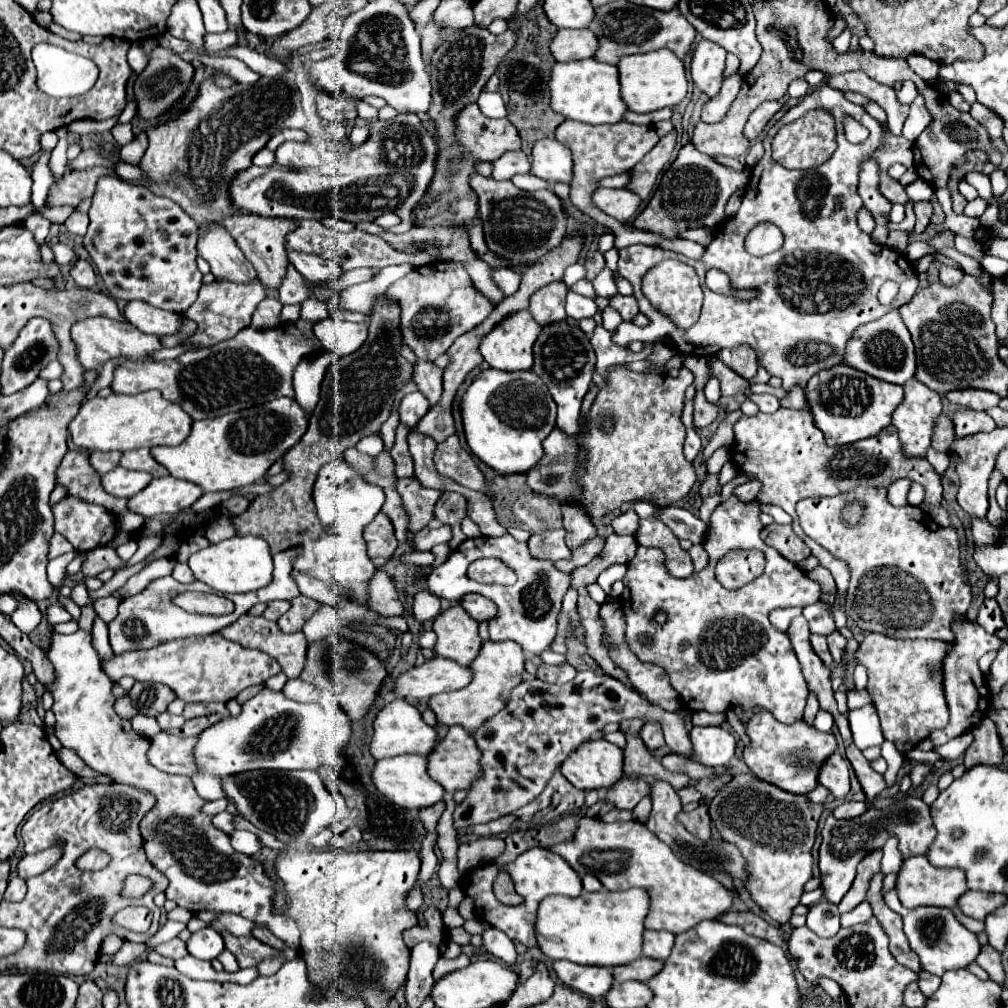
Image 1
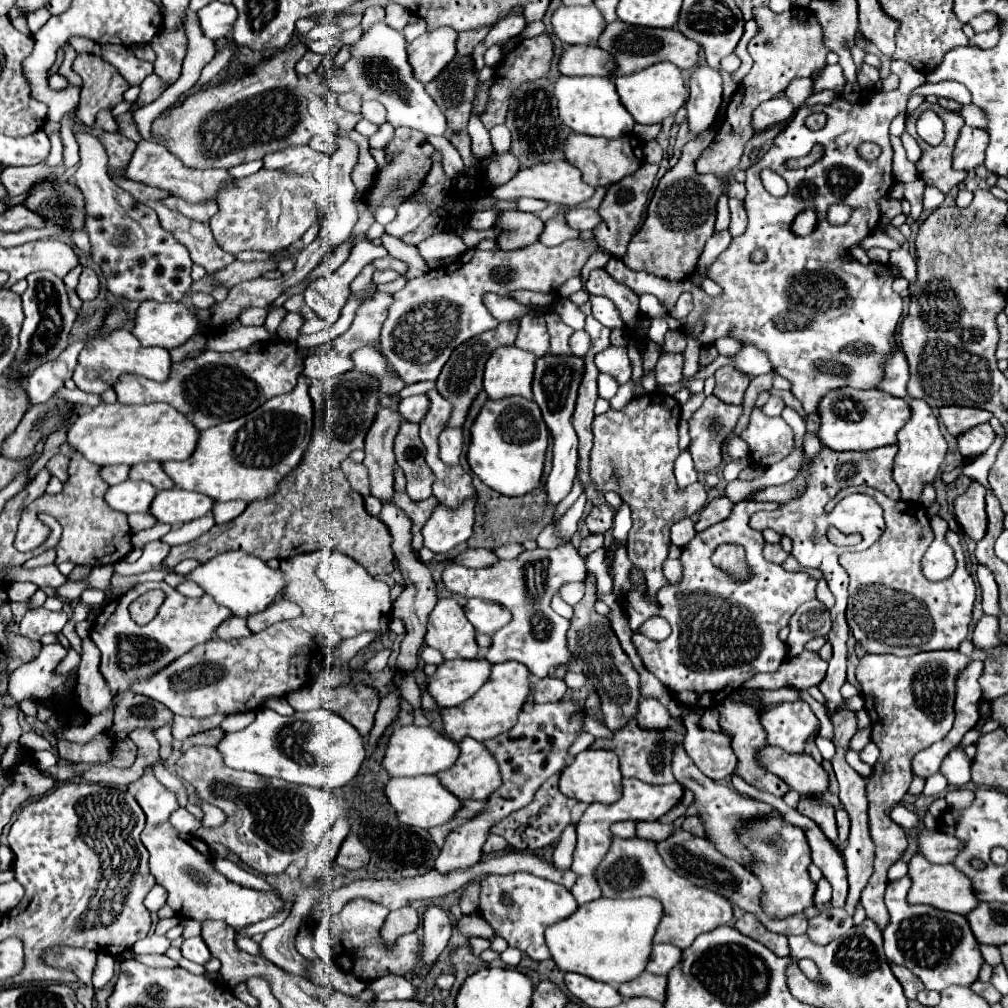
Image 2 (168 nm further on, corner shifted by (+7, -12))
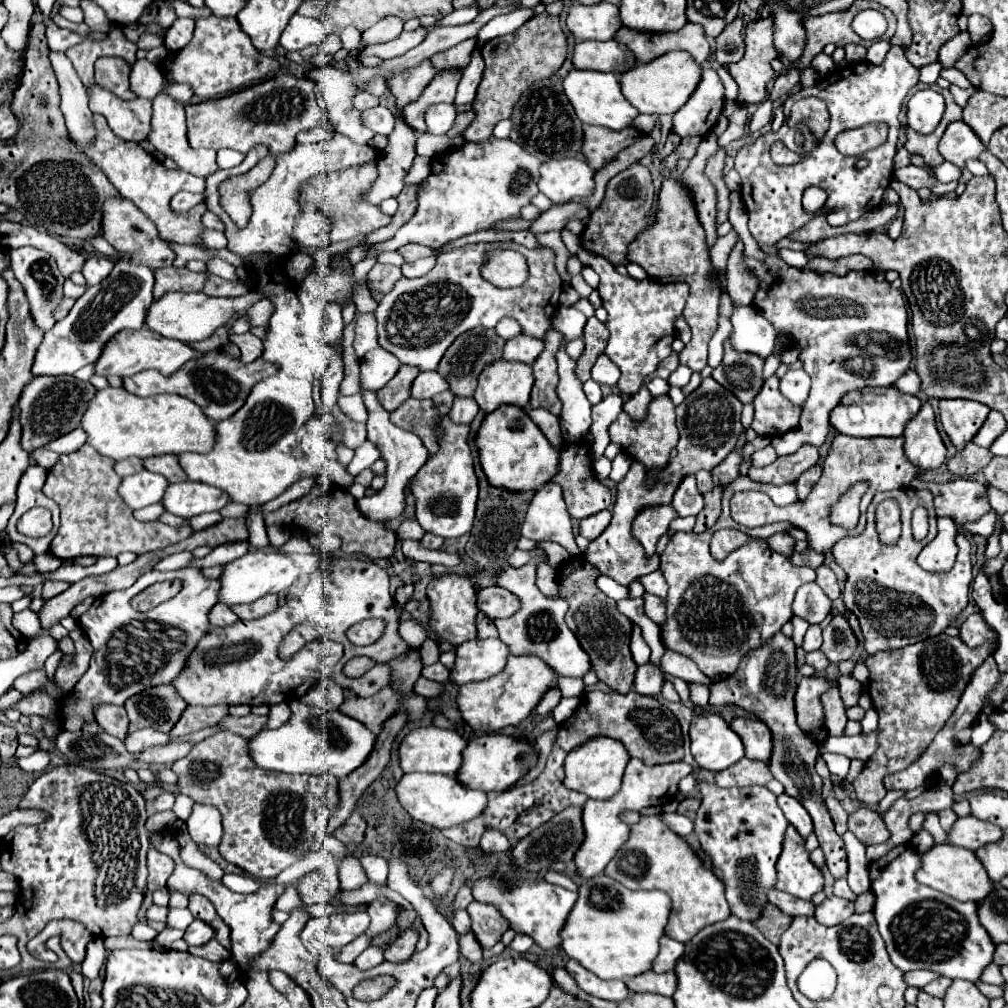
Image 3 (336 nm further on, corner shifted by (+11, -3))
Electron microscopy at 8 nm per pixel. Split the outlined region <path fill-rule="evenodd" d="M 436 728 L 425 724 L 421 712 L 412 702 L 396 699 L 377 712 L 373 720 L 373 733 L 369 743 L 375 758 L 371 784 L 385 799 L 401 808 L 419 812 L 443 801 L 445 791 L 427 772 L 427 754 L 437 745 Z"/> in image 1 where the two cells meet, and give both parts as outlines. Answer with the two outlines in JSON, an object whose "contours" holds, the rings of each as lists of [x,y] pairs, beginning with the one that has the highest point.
{"contours":[[[[396,699],[386,704],[375,715],[369,751],[375,760],[403,754],[419,754],[427,757],[427,754],[434,749],[434,745],[437,745],[437,741],[436,728],[425,724],[418,708],[412,702]]],[[[403,754],[375,760],[371,772],[371,784],[378,793],[394,805],[414,810],[414,812],[427,809],[427,806],[432,807],[436,802],[443,801],[445,797],[444,788],[427,772],[426,757],[419,754]]]]}

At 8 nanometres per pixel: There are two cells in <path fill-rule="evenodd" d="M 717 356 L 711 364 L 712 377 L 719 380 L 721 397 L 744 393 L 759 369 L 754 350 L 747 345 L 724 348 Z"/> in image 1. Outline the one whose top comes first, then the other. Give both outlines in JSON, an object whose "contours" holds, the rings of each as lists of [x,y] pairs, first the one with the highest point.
{"contours":[[[[743,345],[736,348],[724,348],[717,354],[717,358],[729,366],[733,372],[749,381],[757,374],[759,364],[756,354],[750,346]]],[[[716,358],[711,364],[712,377],[719,380],[721,388],[721,397],[735,396],[744,393],[749,387],[749,381],[742,378],[736,372],[733,372],[729,366],[725,366],[722,360]]]]}

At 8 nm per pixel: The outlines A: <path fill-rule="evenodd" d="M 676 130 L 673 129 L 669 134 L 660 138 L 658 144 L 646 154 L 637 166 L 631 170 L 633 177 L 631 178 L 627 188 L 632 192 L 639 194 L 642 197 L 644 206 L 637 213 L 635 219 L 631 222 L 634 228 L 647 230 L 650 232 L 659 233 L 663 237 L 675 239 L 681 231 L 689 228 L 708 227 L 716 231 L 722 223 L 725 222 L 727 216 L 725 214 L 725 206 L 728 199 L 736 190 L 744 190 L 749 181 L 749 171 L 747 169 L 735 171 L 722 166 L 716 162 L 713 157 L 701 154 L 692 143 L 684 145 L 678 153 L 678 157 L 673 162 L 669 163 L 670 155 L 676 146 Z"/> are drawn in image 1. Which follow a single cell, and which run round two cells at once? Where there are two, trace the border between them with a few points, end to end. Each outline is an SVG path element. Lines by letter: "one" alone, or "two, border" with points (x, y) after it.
A: two, border (669, 163), (660, 174), (650, 196), (644, 202)

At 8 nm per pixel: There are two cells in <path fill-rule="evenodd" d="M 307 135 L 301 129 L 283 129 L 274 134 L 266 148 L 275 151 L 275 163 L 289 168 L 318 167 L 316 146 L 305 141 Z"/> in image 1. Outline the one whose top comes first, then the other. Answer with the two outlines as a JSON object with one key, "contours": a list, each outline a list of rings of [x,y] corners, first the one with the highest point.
{"contours":[[[[283,129],[274,134],[274,137],[270,138],[270,141],[266,143],[266,148],[271,151],[275,151],[278,147],[287,141],[305,142],[307,135],[301,129]]],[[[287,141],[275,150],[275,163],[289,168],[318,167],[318,152],[310,142]]]]}

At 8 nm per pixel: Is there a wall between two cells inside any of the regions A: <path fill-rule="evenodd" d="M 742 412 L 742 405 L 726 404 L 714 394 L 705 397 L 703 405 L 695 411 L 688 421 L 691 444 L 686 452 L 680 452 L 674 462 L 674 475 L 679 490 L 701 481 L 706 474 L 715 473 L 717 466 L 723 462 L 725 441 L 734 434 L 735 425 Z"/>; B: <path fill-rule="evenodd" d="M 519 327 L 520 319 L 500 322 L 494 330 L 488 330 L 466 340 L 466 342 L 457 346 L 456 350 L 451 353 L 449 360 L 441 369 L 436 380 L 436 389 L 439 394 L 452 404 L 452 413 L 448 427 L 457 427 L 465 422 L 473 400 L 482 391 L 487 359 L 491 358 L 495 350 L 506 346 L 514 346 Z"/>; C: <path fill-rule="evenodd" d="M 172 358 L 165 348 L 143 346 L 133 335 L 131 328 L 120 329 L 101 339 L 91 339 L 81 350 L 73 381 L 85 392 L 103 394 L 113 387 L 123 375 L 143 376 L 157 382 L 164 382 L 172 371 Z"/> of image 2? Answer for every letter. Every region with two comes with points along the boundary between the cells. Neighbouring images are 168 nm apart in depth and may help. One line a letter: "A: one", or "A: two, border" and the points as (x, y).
A: two, border (687, 450), (692, 459), (694, 469), (701, 478)
B: one
C: one

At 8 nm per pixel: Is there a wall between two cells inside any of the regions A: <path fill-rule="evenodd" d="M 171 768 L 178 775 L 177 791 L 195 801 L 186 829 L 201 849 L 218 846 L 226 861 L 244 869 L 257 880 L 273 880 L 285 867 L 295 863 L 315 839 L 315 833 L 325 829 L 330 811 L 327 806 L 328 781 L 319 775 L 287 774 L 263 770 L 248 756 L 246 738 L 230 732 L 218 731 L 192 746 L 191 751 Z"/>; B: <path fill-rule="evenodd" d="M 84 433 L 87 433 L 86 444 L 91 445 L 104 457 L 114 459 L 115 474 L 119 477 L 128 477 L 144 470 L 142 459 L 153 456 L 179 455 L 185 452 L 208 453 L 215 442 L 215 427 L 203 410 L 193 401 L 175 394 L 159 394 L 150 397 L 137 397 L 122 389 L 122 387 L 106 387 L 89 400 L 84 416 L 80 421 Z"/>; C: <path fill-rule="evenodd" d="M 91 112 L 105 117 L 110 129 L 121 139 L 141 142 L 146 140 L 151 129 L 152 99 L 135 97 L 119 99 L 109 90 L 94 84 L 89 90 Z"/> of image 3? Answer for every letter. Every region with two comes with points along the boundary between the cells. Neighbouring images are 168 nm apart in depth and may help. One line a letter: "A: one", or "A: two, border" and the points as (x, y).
A: two, border (195, 802), (212, 804), (220, 813), (222, 832), (218, 846)
B: two, border (141, 459), (136, 456), (130, 456), (114, 461)
C: one

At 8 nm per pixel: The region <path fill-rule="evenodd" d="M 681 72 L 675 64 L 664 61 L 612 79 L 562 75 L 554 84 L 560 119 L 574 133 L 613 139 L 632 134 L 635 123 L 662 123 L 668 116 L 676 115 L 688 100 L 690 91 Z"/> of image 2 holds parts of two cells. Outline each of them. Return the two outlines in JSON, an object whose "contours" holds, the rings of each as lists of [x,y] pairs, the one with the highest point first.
{"contours":[[[[671,62],[652,64],[635,74],[616,76],[614,84],[623,106],[633,115],[635,123],[651,125],[662,123],[668,116],[676,115],[686,105],[689,89],[683,81],[682,69]]],[[[562,75],[554,86],[560,119],[574,133],[613,139],[632,134],[635,120],[618,97],[613,78]]]]}

